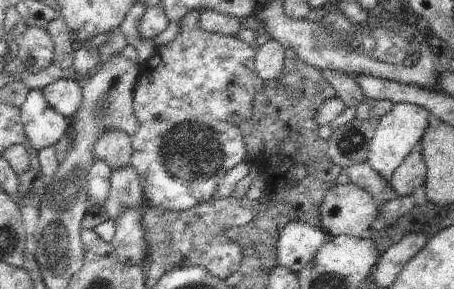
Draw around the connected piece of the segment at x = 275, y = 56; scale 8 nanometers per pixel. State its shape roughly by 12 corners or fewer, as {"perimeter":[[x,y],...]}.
{"perimeter":[[272,39],[256,48],[254,75],[263,82],[284,71],[286,50]]}

